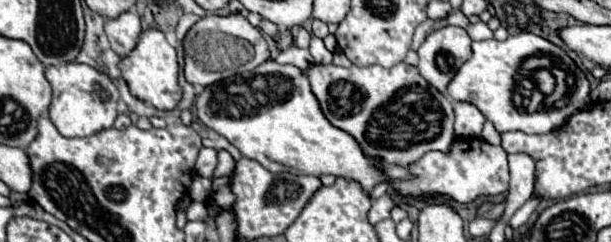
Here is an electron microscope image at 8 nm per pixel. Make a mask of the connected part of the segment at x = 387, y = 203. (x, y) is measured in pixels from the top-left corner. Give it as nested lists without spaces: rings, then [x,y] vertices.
[[[384,194],[382,198],[378,198],[378,200],[372,202],[372,208],[368,210],[368,222],[370,222],[370,224],[376,224],[376,222],[380,222],[380,220],[390,218],[390,210],[392,210],[392,208],[394,208],[392,198],[390,198],[388,194]]]

